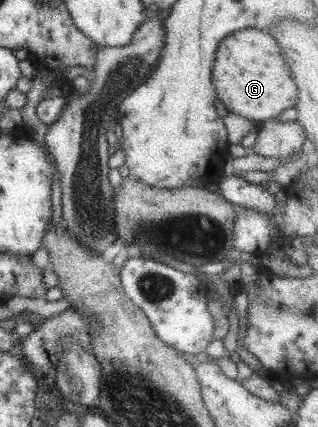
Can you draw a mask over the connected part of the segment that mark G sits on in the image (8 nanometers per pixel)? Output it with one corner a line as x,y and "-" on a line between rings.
251,28
229,33
227,38
221,40
215,52
211,84
215,88
217,100
221,100
227,110
231,106
231,114
239,114
258,124
273,119
281,110
291,108
297,102
293,78
285,68
273,38

